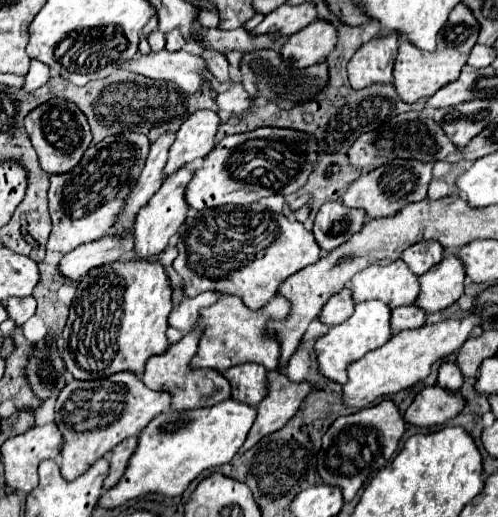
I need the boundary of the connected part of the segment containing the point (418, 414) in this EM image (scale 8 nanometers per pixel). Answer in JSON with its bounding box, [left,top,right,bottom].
[404,385,466,427]

